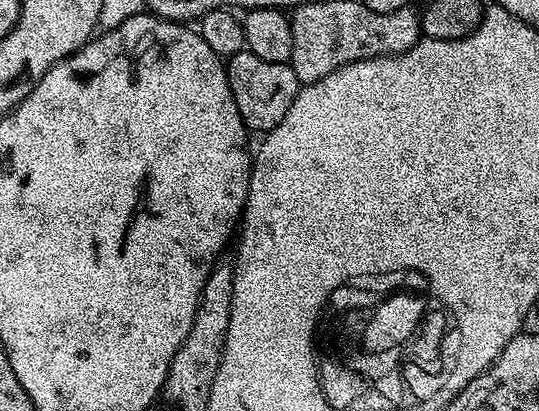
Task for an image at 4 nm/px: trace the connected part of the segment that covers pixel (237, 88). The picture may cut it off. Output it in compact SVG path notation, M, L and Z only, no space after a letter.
M241 51L227 58L226 68L230 91L234 95L234 103L238 103L238 115L242 115L245 129L253 134L263 135L278 127L286 111L290 111L290 103L294 103L302 88L291 64L286 61L266 63L266 59L258 59L258 55Z

